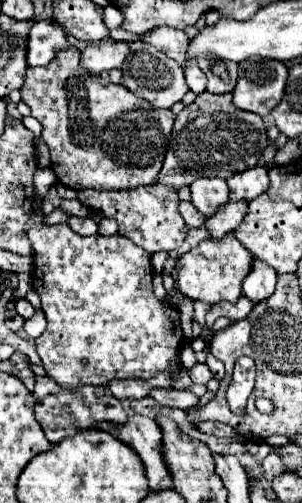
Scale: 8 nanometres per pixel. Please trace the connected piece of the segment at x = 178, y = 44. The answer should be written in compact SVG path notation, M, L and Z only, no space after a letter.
M156 28L154 32L144 34L144 42L152 44L154 48L158 48L160 52L164 52L168 58L176 60L180 66L186 66L188 58L188 44L190 38L186 36L186 32L182 30L174 30L174 28Z

